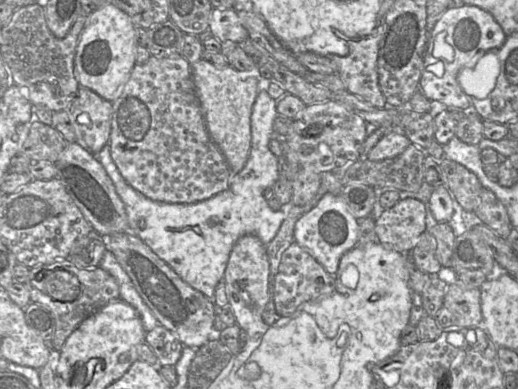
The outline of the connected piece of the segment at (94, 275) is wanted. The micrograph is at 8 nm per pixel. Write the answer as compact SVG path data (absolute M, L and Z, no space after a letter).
M66 259L64 261L56 261L51 264L44 265L42 270L50 271L55 269L63 269L77 276L80 282L80 293L74 301L62 302L56 300L49 296L47 292L41 291L34 285L31 285L30 281L25 283L25 286L30 292L30 299L32 302L45 305L52 311L56 322L56 329L52 342L54 349L60 351L69 335L86 318L93 315L110 302L120 299L120 289L117 280L99 266L95 268L80 268Z

